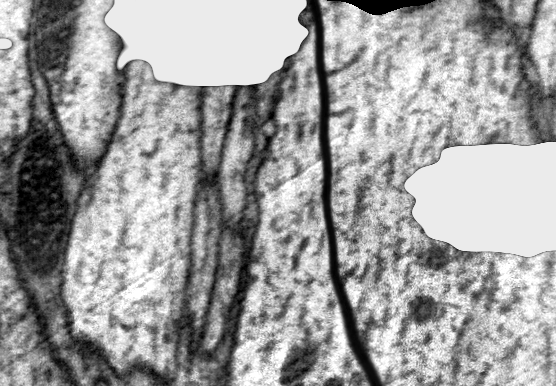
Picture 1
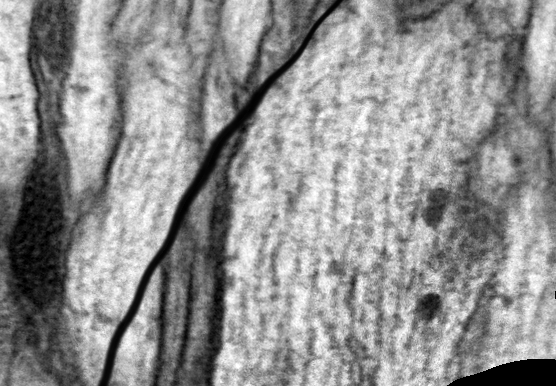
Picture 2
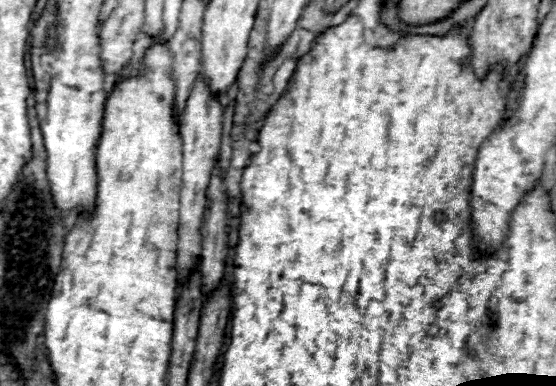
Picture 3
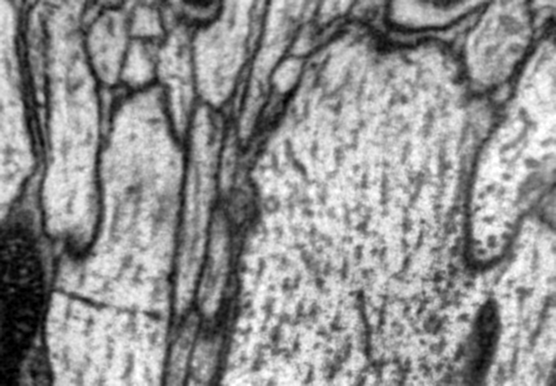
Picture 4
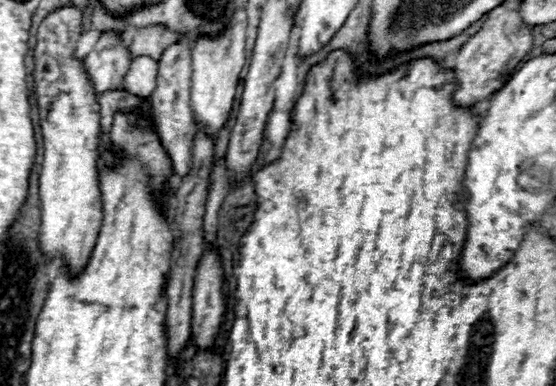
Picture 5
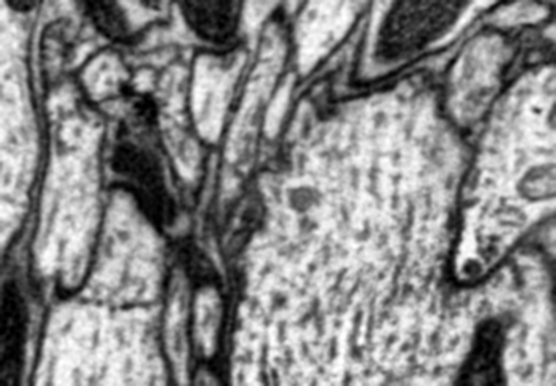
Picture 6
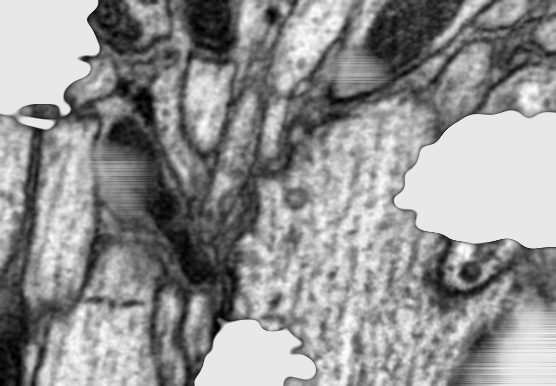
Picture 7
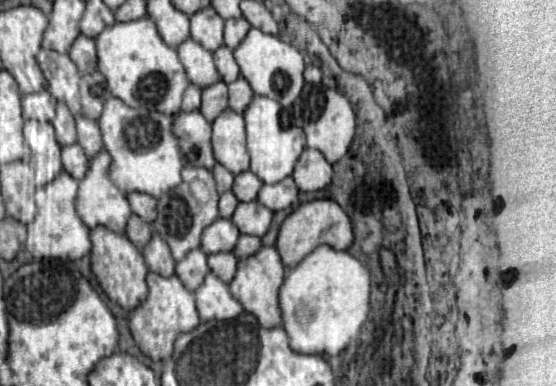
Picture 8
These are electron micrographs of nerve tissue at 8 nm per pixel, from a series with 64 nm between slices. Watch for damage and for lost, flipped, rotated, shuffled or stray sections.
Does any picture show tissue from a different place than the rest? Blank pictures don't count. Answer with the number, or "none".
8

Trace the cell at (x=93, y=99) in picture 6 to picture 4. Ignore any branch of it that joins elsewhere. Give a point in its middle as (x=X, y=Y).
(x=107, y=43)

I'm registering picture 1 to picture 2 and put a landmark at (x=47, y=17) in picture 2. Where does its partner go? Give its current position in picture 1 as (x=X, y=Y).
(x=47, y=13)

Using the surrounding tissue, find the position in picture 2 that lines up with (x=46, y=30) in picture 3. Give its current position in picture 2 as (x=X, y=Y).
(x=51, y=33)

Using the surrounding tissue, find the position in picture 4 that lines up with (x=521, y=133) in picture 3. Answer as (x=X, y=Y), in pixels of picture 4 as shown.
(x=524, y=137)

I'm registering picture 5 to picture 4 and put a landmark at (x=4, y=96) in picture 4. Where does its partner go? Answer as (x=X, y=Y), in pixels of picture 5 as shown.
(x=6, y=95)

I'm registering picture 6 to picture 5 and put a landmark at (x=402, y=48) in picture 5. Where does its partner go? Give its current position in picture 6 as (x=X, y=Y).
(x=405, y=49)

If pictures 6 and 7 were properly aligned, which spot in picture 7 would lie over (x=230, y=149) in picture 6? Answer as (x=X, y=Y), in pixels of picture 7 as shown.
(x=229, y=148)

